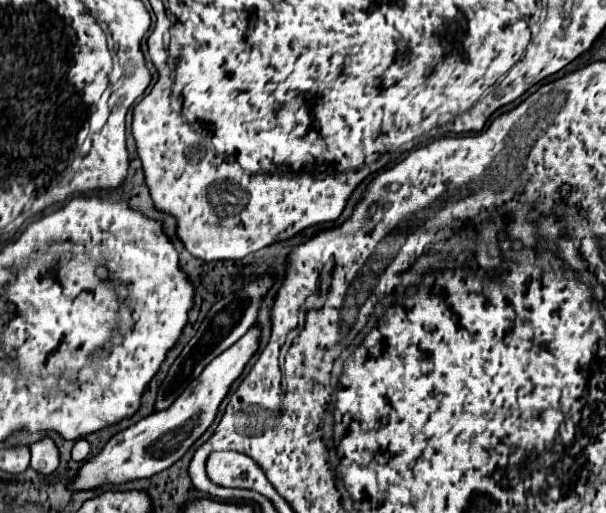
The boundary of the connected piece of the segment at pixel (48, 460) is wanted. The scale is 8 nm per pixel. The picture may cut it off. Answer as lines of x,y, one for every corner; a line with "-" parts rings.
45,438
31,446
31,468
43,476
49,476
59,466
59,452
53,440

